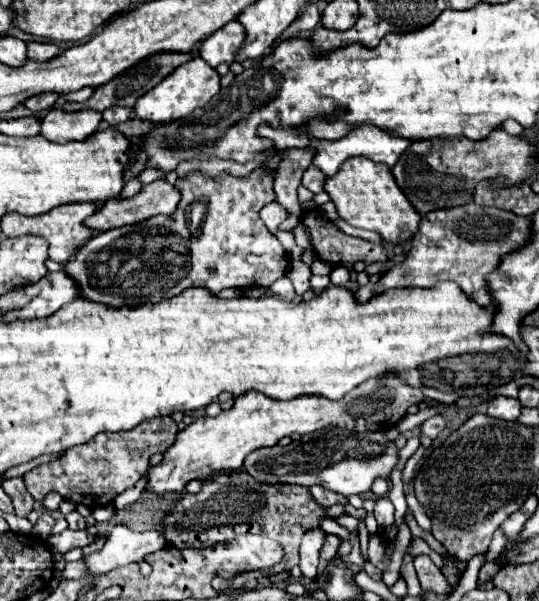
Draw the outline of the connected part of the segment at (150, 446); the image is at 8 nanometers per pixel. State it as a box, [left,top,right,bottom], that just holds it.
[23,417,177,507]

